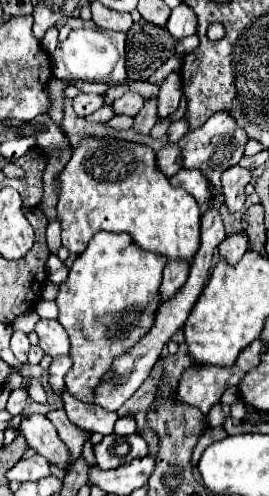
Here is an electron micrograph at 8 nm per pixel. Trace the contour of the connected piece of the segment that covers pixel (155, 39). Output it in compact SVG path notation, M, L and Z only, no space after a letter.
M135 22L127 32L127 74L133 80L145 80L163 62L175 56L177 40L165 26Z

